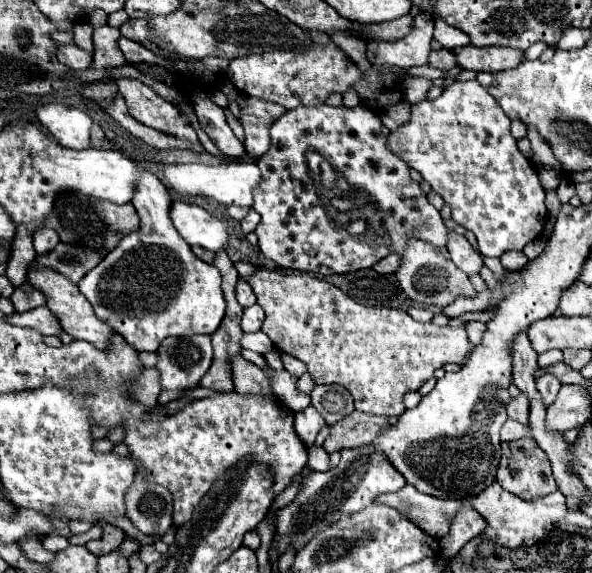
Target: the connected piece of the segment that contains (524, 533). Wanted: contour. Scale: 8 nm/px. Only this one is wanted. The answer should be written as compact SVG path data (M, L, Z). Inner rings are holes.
M492 483L480 495L476 495L472 499L472 507L488 521L488 527L486 527L484 533L488 537L492 537L492 541L486 541L484 545L478 547L478 553L482 557L486 557L496 545L504 545L504 547L510 547L510 549L534 545L536 541L540 541L552 529L552 525L556 521L560 521L564 517L564 511L566 511L564 495L560 491L554 491L546 497L540 497L540 499L534 499L534 501L524 501L524 499L504 491L498 483Z

